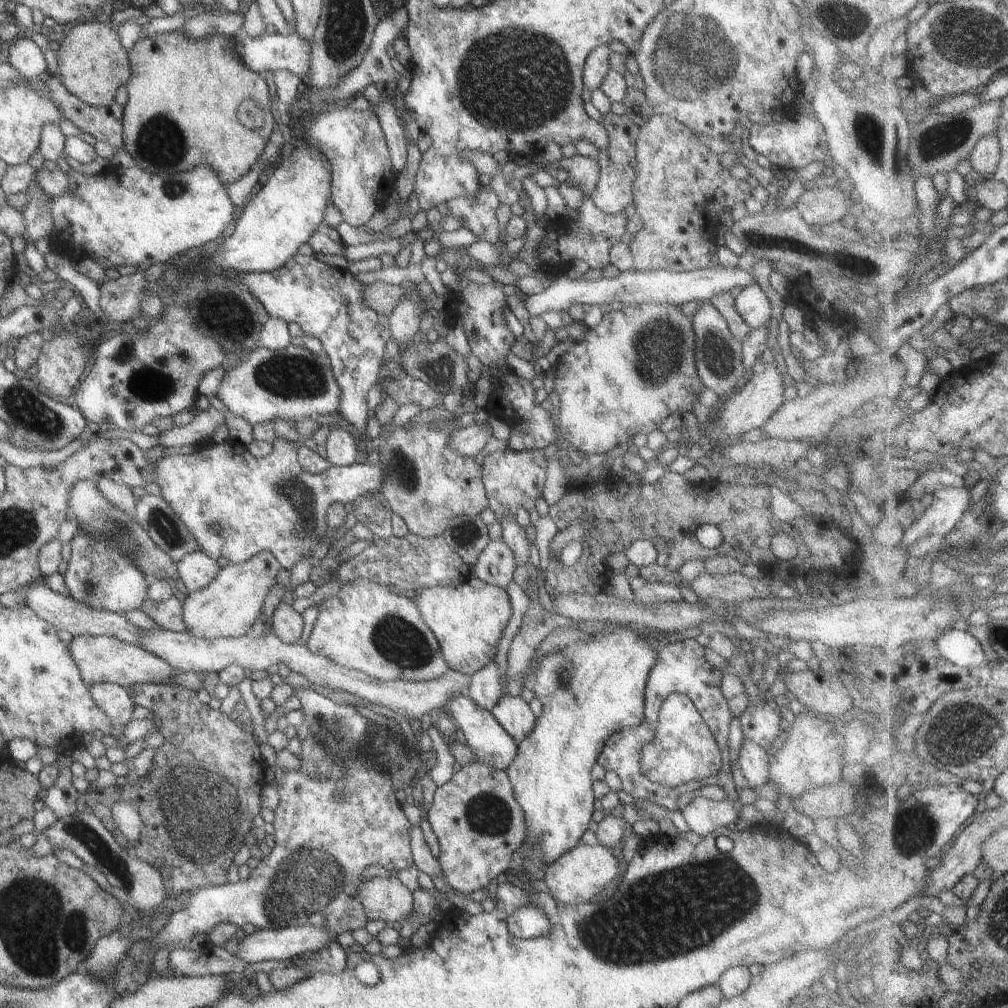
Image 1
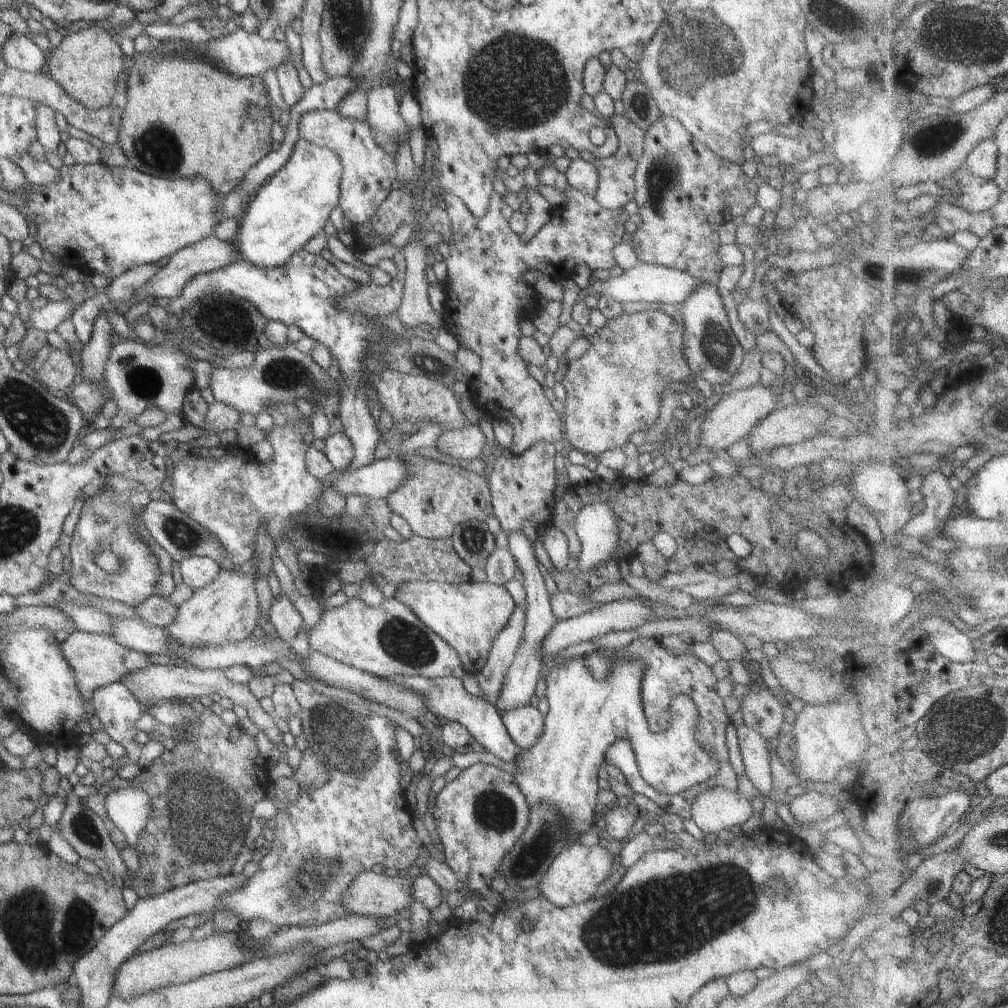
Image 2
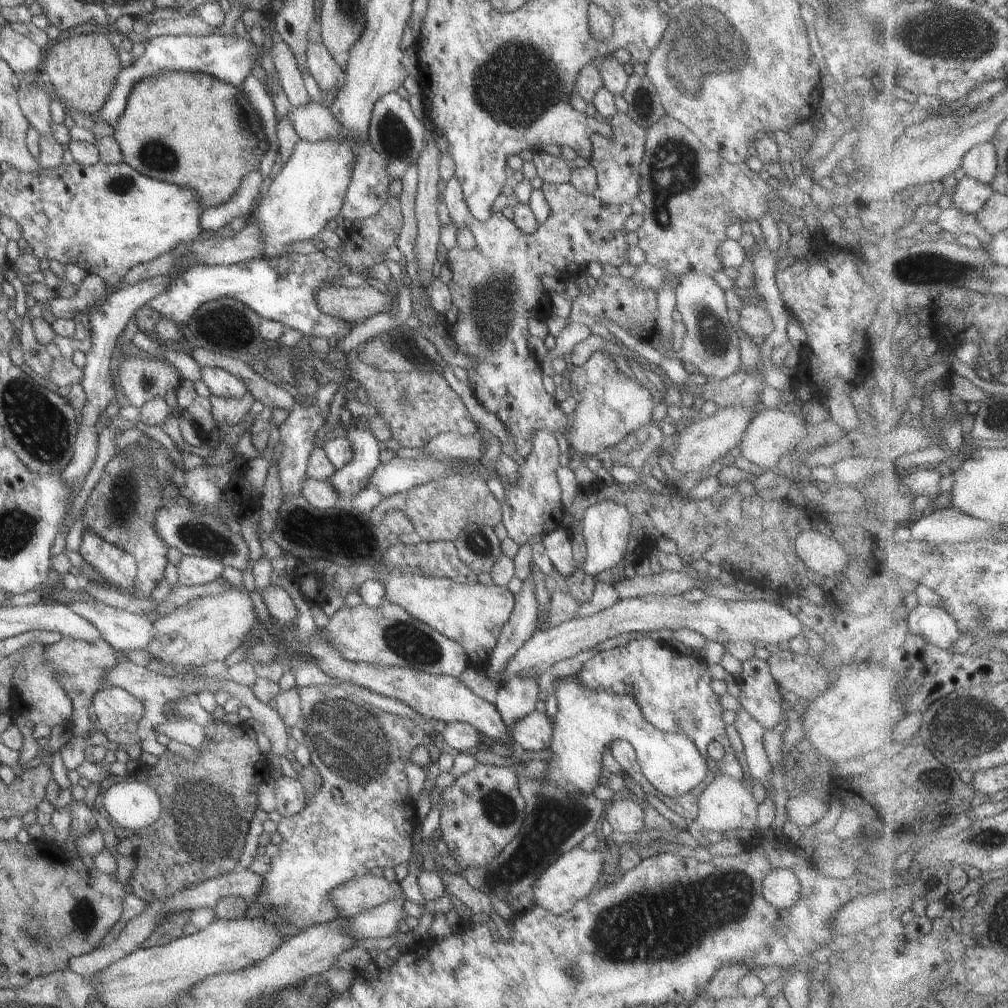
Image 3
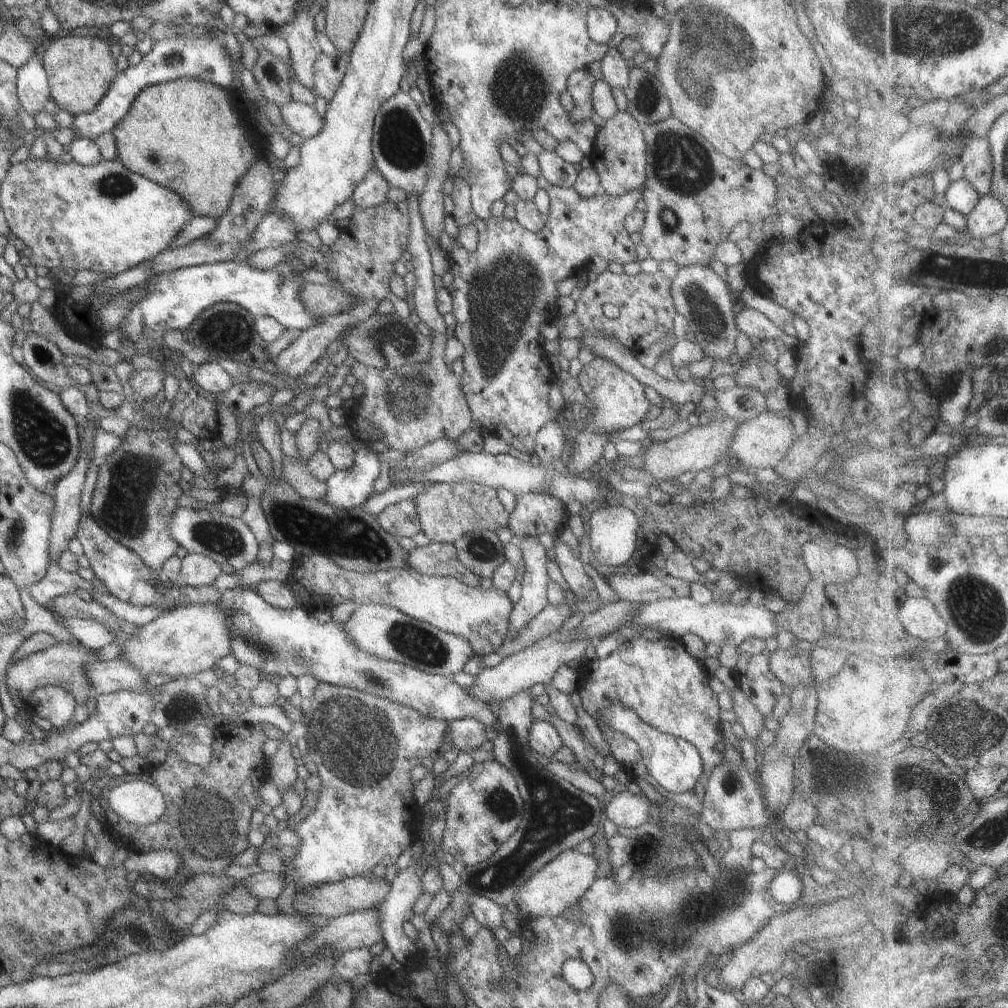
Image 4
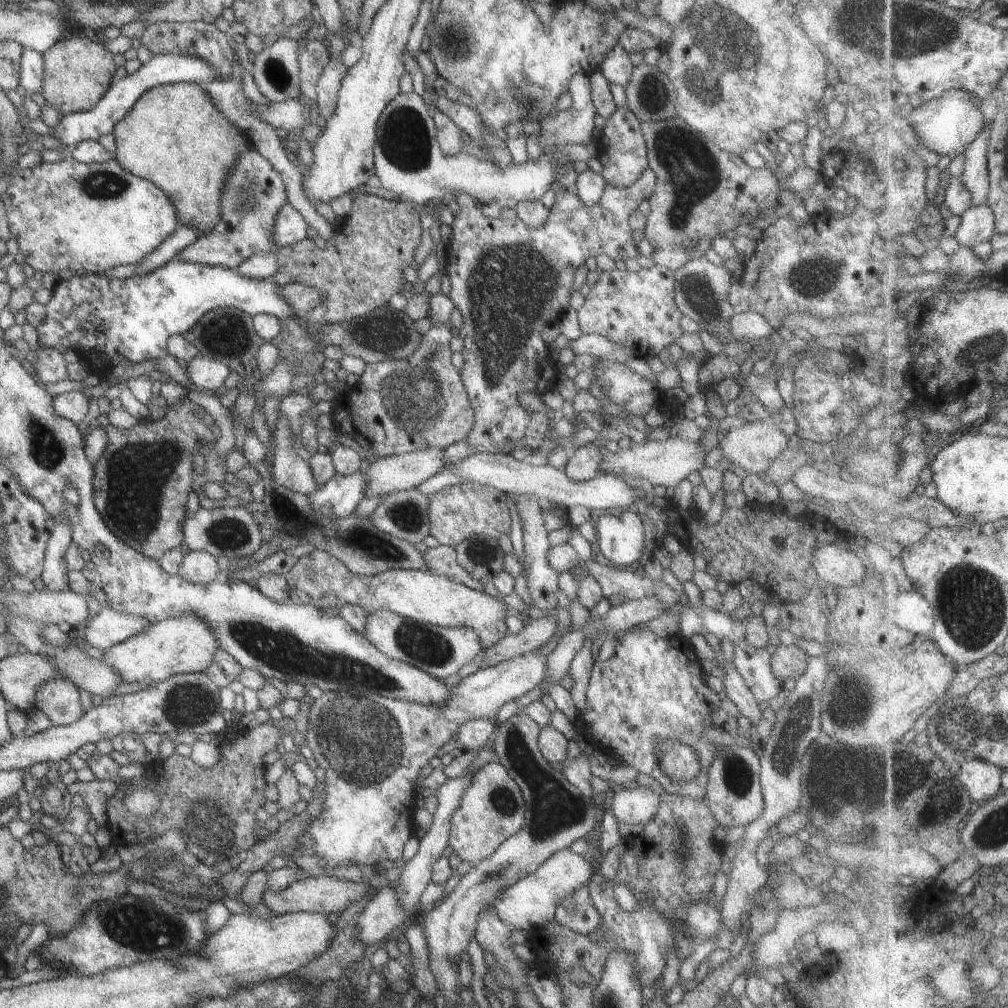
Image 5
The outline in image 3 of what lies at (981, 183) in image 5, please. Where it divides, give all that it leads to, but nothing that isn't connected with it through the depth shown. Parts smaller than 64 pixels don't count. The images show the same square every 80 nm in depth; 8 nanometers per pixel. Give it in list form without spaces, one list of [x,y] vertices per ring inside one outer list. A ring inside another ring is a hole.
[[[991,141],[975,146],[965,156],[962,168],[966,176],[971,176],[989,186],[995,181],[999,169],[997,148]]]

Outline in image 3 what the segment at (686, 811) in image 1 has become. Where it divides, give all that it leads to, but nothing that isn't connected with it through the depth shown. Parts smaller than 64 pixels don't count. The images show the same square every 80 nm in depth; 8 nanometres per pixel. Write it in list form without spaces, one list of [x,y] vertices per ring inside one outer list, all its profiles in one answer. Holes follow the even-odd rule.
[[[717,774],[697,798],[697,815],[692,823],[702,831],[723,833],[730,830],[756,830],[757,805],[749,789],[745,788],[741,778],[735,780],[725,774]]]

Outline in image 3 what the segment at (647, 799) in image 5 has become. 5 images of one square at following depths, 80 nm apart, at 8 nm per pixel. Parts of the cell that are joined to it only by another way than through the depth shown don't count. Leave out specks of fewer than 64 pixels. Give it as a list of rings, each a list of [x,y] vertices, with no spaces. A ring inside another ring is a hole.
[[[619,798],[606,805],[602,817],[613,832],[630,835],[642,829],[643,803]]]

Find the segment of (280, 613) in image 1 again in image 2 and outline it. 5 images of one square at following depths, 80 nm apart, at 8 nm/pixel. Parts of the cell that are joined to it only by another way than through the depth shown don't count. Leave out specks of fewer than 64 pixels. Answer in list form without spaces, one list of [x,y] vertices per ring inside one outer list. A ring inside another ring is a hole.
[[[283,593],[270,599],[268,620],[273,625],[278,638],[287,643],[297,636],[302,624],[299,612]]]

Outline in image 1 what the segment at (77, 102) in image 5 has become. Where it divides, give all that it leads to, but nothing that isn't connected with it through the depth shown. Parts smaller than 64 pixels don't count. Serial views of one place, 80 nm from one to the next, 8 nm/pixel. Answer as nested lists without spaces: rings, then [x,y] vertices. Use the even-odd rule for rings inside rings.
[[[98,18],[75,23],[64,29],[64,38],[55,51],[55,72],[59,83],[84,104],[103,107],[113,103],[116,90],[129,80],[128,53],[121,47],[116,26]]]

